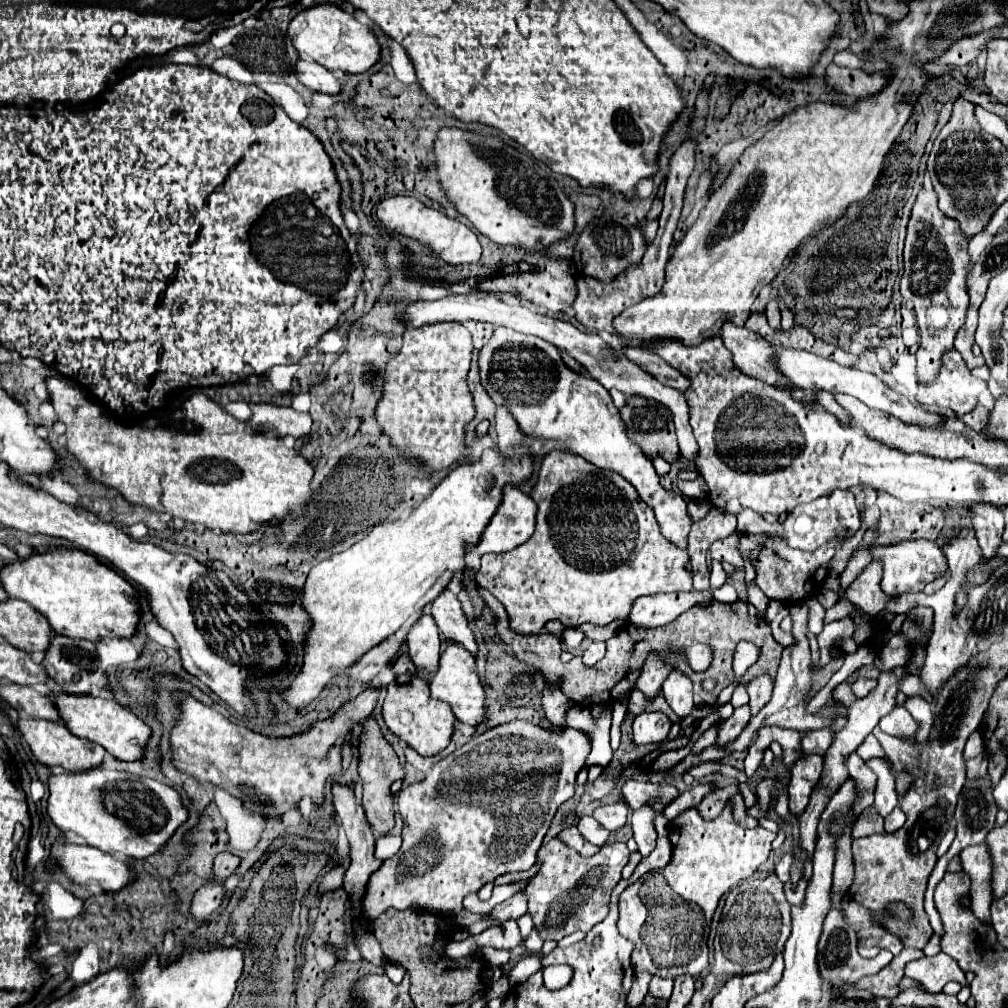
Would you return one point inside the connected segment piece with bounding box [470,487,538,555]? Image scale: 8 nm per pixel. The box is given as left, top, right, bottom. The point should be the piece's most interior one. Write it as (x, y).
(513, 525)

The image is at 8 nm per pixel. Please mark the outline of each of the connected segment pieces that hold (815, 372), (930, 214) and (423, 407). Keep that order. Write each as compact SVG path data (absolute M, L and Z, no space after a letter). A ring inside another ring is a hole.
M778 349L778 367L782 367L784 375L790 375L790 381L796 387L802 387L804 391L830 391L830 393L846 393L856 397L858 401L862 401L864 405L872 407L872 409L880 409L888 415L894 415L898 419L902 419L904 423L938 423L938 419L942 419L936 413L928 413L924 411L920 405L912 405L904 395L898 395L894 389L886 387L878 377L874 377L872 373L862 373L858 369L852 367L842 367L830 359L822 359L814 353L808 351L796 351L796 349Z
M924 185L918 193L908 223L908 235L904 245L904 275L900 281L902 297L914 303L914 311L918 315L920 349L916 353L916 375L920 383L934 381L934 375L938 375L942 351L954 347L954 335L958 333L958 327L962 327L962 323L966 321L966 269L970 265L966 247L968 239L962 239L958 223L942 215L934 189L930 185Z
M436 323L432 327L418 327L404 333L402 351L388 363L384 375L384 395L376 407L376 419L382 433L392 439L392 447L404 457L414 457L426 465L428 471L448 469L454 461L462 461L466 455L464 447L464 425L474 417L472 393L466 377L472 363L472 335L460 323Z

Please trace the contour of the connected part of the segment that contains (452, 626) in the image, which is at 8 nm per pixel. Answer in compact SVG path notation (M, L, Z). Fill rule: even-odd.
M448 589L442 591L442 595L432 603L430 613L432 613L440 633L446 639L464 645L476 657L476 653L478 653L476 637L474 637L474 633L470 629L468 617L462 611L462 605L460 605L460 601L458 601L458 597L454 593L450 593Z

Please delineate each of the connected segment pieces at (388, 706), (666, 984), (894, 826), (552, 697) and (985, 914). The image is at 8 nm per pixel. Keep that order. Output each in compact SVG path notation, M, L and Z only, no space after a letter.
M400 675L386 687L386 699L382 705L382 715L388 725L388 729L398 735L402 741L406 741L416 753L424 757L432 757L448 747L450 737L454 733L456 717L448 703L442 703L438 699L430 697L428 681L418 675Z
M652 977L652 981L650 981L650 993L656 999L668 1001L668 997L672 995L672 985L674 985L674 979L670 979L670 977Z
M896 807L888 817L884 817L884 829L888 833L894 833L904 825L904 819L906 819L906 813L900 807Z
M548 687L544 689L544 699L542 699L542 707L546 711L546 719L554 725L554 727L566 727L566 715L568 711L574 707L574 703L562 693L562 691L548 691Z
M986 841L974 847L966 847L960 853L964 873L970 875L972 881L972 913L984 923L990 923L990 903L992 903L992 859L988 857Z

